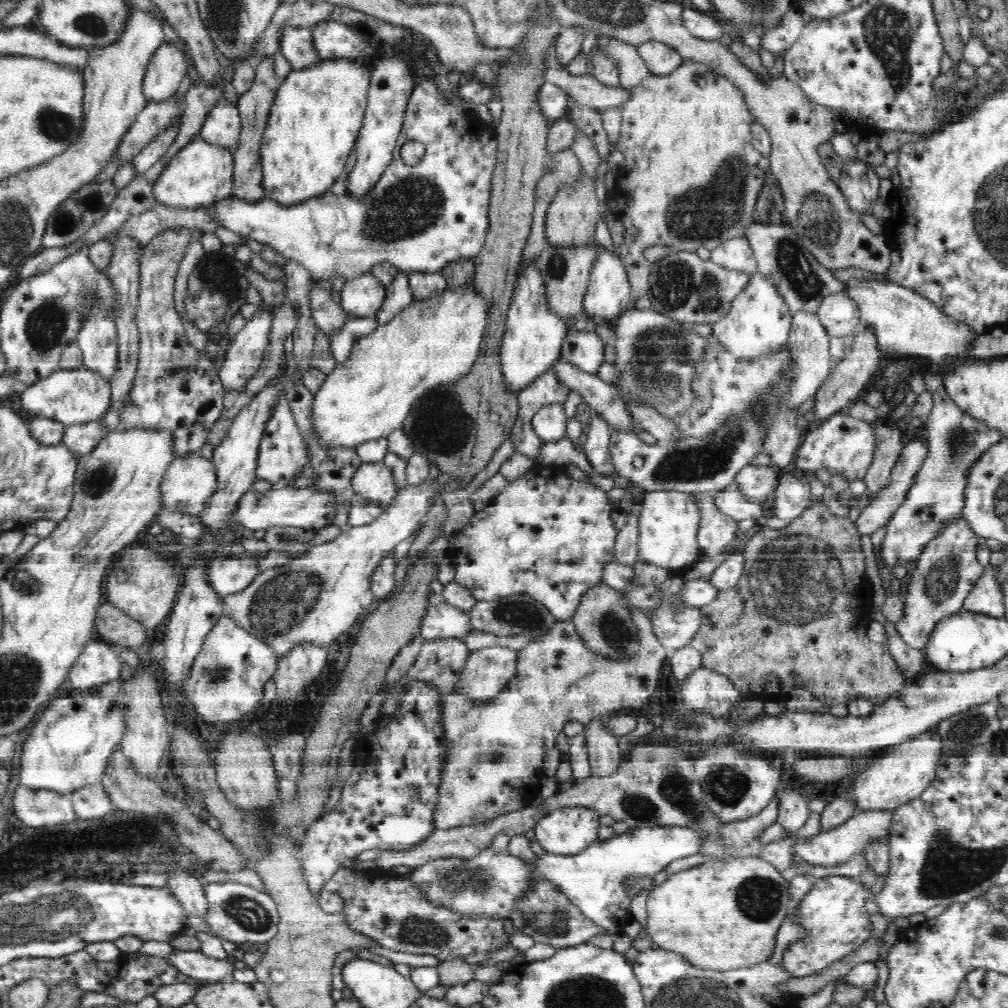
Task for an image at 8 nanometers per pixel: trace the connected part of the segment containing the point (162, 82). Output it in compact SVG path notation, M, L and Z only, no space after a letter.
M166 41L149 60L142 86L148 103L160 103L175 94L187 74L183 51L177 43Z

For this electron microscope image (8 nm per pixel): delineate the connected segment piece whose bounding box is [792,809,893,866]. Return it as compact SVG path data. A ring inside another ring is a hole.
M880 809L870 812L856 812L846 822L838 825L831 831L820 831L815 836L805 840L797 839L792 848L797 856L801 856L806 862L820 866L838 866L844 864L850 856L867 851L867 846L878 839L888 841L889 828L893 812Z

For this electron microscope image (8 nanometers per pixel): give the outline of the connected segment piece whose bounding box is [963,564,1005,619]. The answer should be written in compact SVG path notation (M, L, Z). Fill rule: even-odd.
M995 566L984 567L982 578L965 599L963 609L975 614L988 615L989 618L1002 619L1005 606L1002 591L995 580Z

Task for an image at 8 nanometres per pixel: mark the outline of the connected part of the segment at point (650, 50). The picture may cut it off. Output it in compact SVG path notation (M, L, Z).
M649 41L638 45L637 48L652 75L667 75L683 62L682 56L668 44Z

